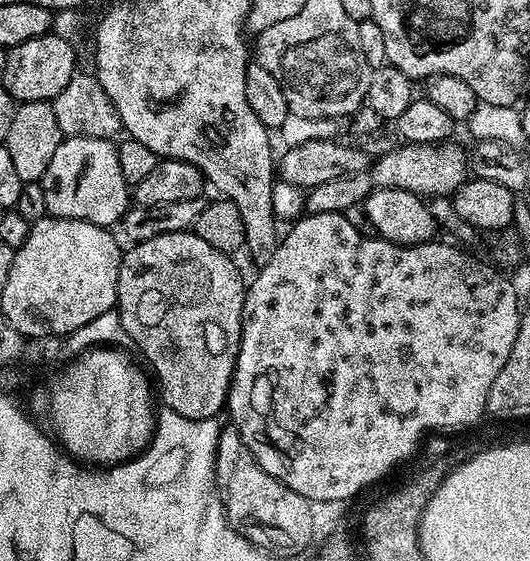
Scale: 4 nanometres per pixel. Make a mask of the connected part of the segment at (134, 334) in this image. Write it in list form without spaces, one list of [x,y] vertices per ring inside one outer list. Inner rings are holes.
[[[193,230],[181,231],[180,233],[160,233],[160,237],[152,237],[143,243],[134,243],[130,245],[130,248],[127,246],[122,256],[120,273],[118,274],[116,310],[124,325],[124,333],[128,333],[130,342],[135,348],[138,346],[139,352],[137,351],[137,354],[141,356],[145,366],[152,372],[153,378],[156,380],[156,391],[160,396],[161,406],[180,413],[180,417],[213,419],[219,414],[217,411],[221,407],[223,410],[227,406],[230,382],[234,376],[234,363],[238,360],[238,343],[242,340],[242,310],[244,309],[247,288],[244,279],[242,283],[242,275],[238,272],[238,267],[233,263],[234,261],[231,256],[225,255],[220,249],[212,249],[212,245],[208,245],[208,241],[195,235]]]

